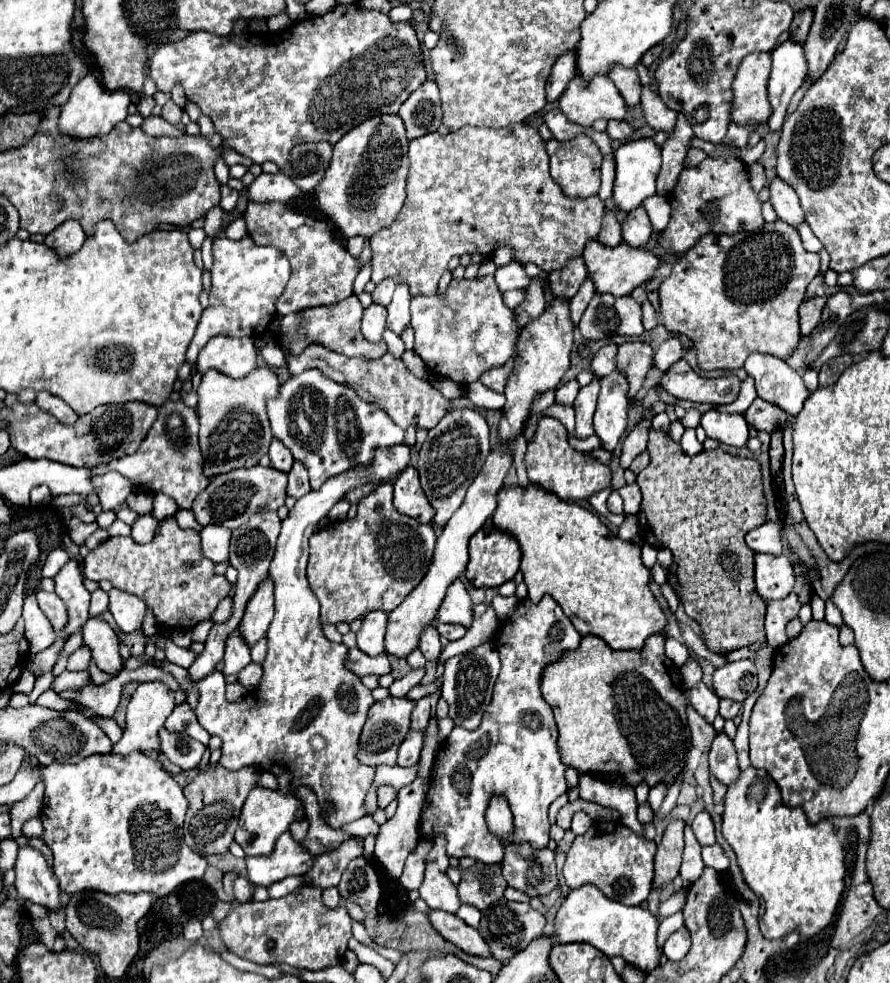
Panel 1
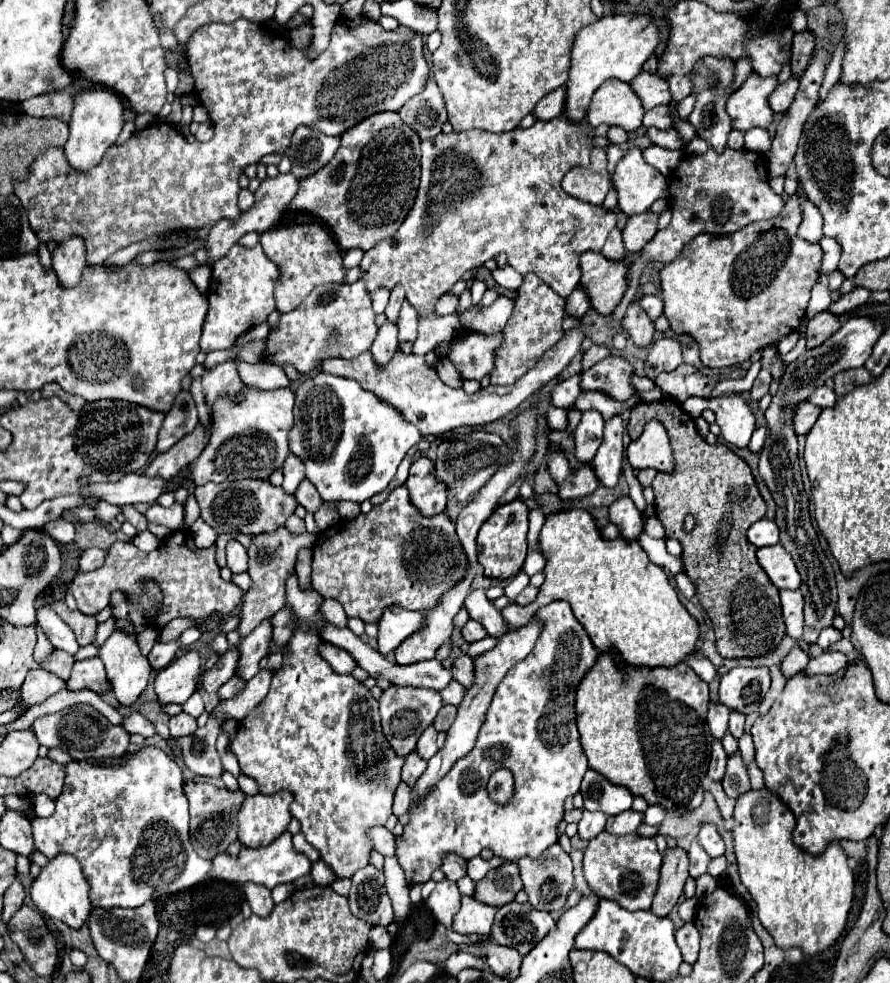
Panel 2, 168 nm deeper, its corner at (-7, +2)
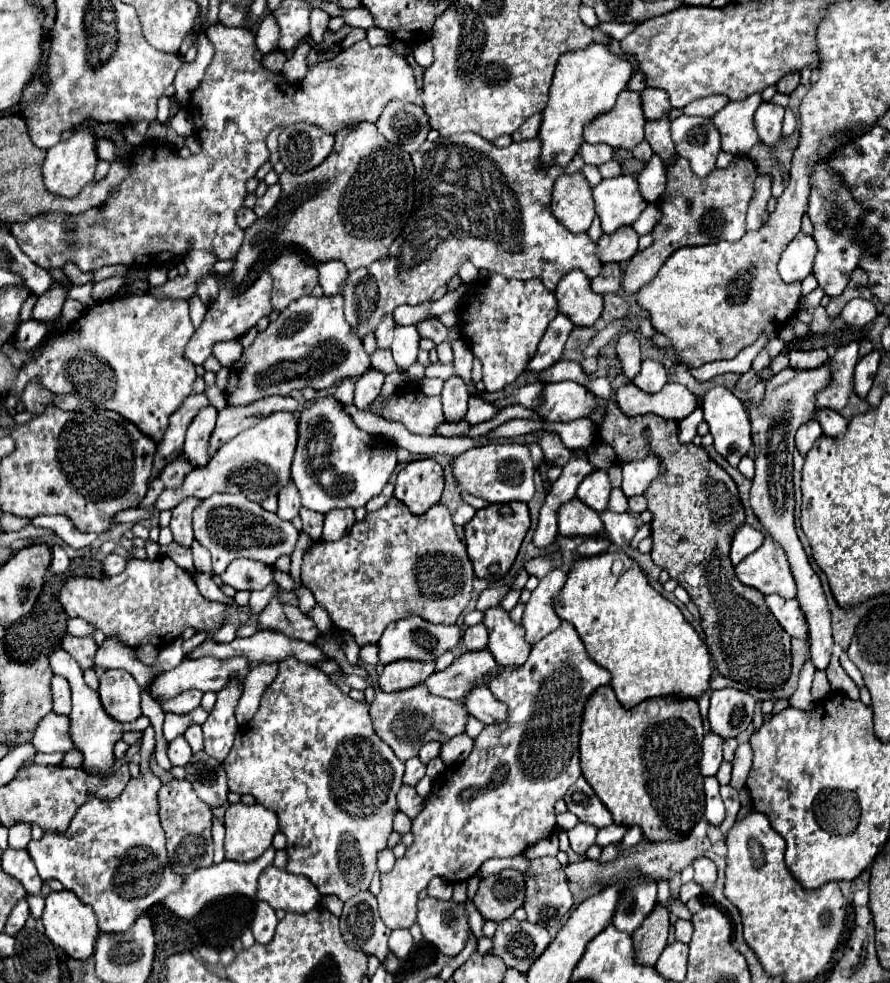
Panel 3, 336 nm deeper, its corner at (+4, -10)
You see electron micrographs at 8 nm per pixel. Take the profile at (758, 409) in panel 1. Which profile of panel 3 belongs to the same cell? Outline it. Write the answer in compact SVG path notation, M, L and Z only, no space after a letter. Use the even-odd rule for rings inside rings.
M817 420L805 422L805 424L797 430L797 436L795 436L795 440L797 440L797 450L805 456L805 454L809 452L809 448L813 446L813 442L815 442L821 434L823 434L823 430L821 430L821 426L819 426Z

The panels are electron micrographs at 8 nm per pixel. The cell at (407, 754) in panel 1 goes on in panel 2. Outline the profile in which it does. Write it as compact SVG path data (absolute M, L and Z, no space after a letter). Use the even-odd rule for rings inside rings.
M410 752L406 758L404 758L404 768L402 768L402 780L408 784L408 786L414 786L416 780L422 776L422 772L426 770L426 760L422 760L416 752Z

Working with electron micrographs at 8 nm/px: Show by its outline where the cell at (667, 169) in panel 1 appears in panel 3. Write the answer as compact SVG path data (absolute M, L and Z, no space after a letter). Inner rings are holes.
M699 98L699 100L693 100L691 104L687 104L687 106L683 108L683 114L689 114L689 116L707 116L707 118L711 118L711 116L717 114L727 102L729 102L729 98Z

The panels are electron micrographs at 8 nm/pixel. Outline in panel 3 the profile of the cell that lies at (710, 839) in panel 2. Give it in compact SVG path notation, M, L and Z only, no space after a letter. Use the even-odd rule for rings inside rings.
M699 856L693 860L693 868L695 868L695 882L703 884L703 892L711 892L715 880L717 880L717 868L715 868L713 860Z

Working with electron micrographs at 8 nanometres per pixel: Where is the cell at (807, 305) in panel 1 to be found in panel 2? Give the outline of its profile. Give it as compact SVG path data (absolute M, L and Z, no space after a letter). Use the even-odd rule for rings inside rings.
M820 312L814 318L808 320L808 330L806 330L806 348L816 348L826 342L836 330L840 328L840 322L834 314L830 312Z

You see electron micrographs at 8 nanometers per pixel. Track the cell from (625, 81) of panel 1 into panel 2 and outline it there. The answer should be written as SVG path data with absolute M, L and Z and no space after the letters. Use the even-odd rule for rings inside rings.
M640 72L630 84L632 84L634 92L638 94L638 98L642 100L644 110L652 110L654 106L670 104L672 102L672 96L670 96L670 90L668 90L666 80L662 80L656 74Z

